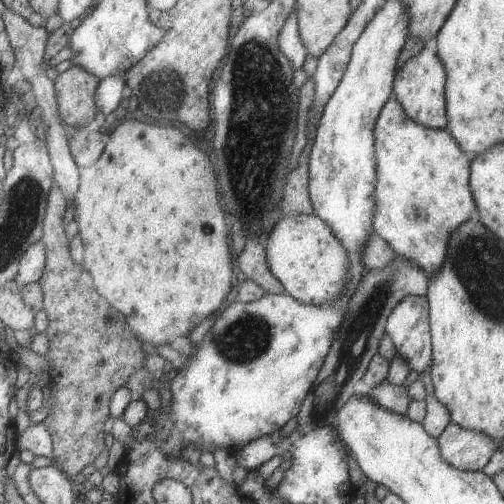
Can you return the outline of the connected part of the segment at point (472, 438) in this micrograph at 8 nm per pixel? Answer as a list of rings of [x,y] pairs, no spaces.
[[[451,422],[436,439],[443,462],[463,472],[479,471],[497,449],[495,442],[483,432],[463,430]]]

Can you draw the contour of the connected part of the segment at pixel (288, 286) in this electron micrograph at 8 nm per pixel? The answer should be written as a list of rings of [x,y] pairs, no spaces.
[[[283,215],[267,234],[263,250],[269,272],[296,301],[315,306],[331,304],[347,286],[347,254],[329,226],[315,215]]]

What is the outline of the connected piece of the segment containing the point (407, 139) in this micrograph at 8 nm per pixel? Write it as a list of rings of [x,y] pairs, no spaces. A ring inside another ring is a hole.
[[[390,96],[375,121],[374,156],[375,167],[375,210],[373,210],[373,231],[382,238],[394,252],[407,262],[413,262],[419,270],[431,278],[443,264],[449,236],[469,220],[475,203],[469,188],[469,163],[454,138],[444,130],[431,130],[419,126],[407,118],[395,97]]]

